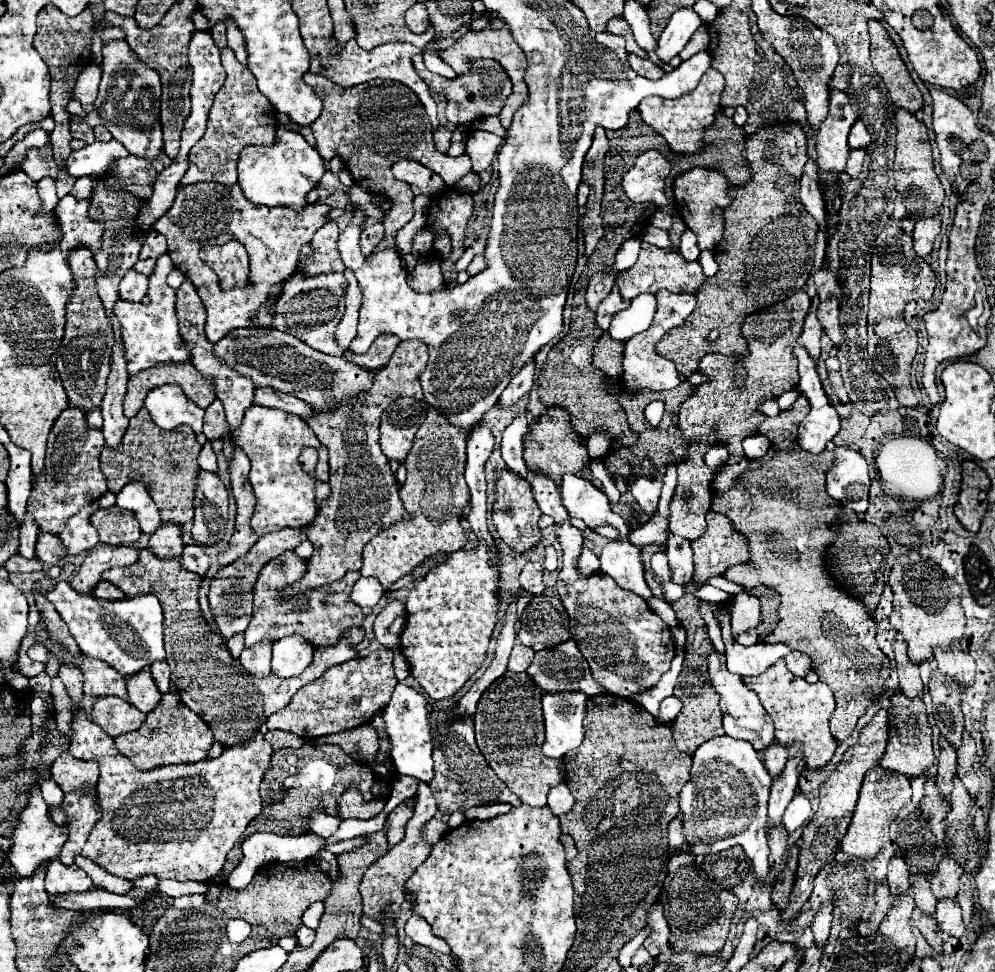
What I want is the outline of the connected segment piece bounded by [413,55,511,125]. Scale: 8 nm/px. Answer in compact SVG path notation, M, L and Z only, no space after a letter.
M421 55L413 57L413 67L417 71L417 75L429 85L429 89L433 93L441 93L447 97L447 101L453 101L455 107L447 109L447 119L453 121L455 125L465 125L467 121L473 119L481 119L481 117L489 117L489 115L499 115L505 99L511 95L511 81L509 77L503 73L503 67L497 61L491 59L475 59L469 65L469 71L465 75L457 75L455 79L445 79L439 77L435 73L431 73Z

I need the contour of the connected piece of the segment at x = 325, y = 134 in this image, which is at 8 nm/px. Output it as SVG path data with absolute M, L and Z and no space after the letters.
M305 73L303 79L307 81L307 85L315 89L315 93L323 101L323 113L311 125L313 135L317 139L319 155L325 161L331 161L333 155L341 155L347 171L351 171L355 179L355 185L361 185L363 189L375 195L379 193L387 195L393 201L391 211L383 219L387 237L377 249L395 247L397 231L413 219L413 213L415 213L413 197L415 195L411 191L411 185L393 179L391 165L399 159L419 161L425 167L433 169L445 181L445 185L453 187L455 185L455 161L469 161L469 157L467 155L447 157L435 149L429 117L419 97L403 83L369 81L357 87L343 89L341 85L335 85L331 79L317 75L317 73Z

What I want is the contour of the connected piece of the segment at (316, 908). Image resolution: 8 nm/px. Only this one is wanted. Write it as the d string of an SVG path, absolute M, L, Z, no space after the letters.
M318 901L313 903L303 914L302 917L303 924L315 930L319 926L324 911L325 911L324 902Z

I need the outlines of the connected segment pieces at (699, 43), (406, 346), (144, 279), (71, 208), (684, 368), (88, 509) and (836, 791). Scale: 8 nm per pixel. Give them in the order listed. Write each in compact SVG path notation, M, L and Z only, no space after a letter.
M701 25L701 27L697 29L697 33L691 37L691 41L687 43L685 49L679 54L681 61L688 60L689 57L693 57L693 55L699 53L699 51L705 51L705 49L707 49L707 43L709 43L709 33L707 33L707 27Z
M409 339L409 341L401 341L399 347L395 349L391 361L379 369L373 371L373 385L367 393L359 393L347 401L341 401L339 405L331 407L329 411L315 411L313 417L307 419L309 427L317 433L319 441L329 449L329 463L331 463L331 477L329 477L329 487L331 493L327 499L321 501L319 513L315 517L315 521L309 525L307 529L307 537L311 541L311 545L315 547L311 559L307 561L307 573L303 575L301 581L287 585L287 589L283 589L281 599L289 599L295 597L299 593L307 593L311 589L323 587L327 583L333 583L337 579L341 579L347 571L355 571L361 569L361 555L363 555L363 547L381 531L391 527L395 521L403 519L403 503L399 499L399 485L393 477L393 471L389 467L389 459L383 455L381 447L379 447L379 423L381 423L381 413L399 397L415 397L415 399L423 399L423 391L421 391L421 383L419 377L425 371L429 359L429 351L427 345L419 339Z
M131 269L121 279L121 285L119 285L121 299L125 299L125 301L141 301L145 297L145 293L147 293L147 285L149 285L149 277L137 273L135 269Z
M65 195L55 207L55 215L63 229L63 239L59 243L63 257L67 259L73 249L89 249L97 253L101 247L103 225L97 219L89 217L89 199L77 199L73 195Z
M779 125L763 127L759 133L747 137L747 147L743 151L747 165L753 173L753 179L743 187L733 187L733 205L725 211L725 237L715 247L715 261L719 271L705 279L699 287L697 307L685 319L681 327L675 327L663 335L657 343L657 353L675 363L677 371L685 377L691 377L699 369L699 361L709 353L723 355L747 355L747 339L741 335L741 327L747 315L761 311L773 303L787 299L791 293L799 291L811 273L813 255L815 255L815 219L803 209L799 201L799 177L807 163L807 137L799 125Z
M93 501L93 503L85 505L81 511L77 511L75 515L71 515L67 519L65 529L57 535L61 539L61 543L65 545L65 549L67 549L67 555L87 553L99 543L97 529L89 521L91 513L95 513L99 509L101 509L101 505Z
M879 709L879 713L871 719L871 723L867 723L861 733L859 733L859 741L855 745L851 745L841 763L835 767L835 771L831 773L831 777L827 781L821 783L819 787L819 809L815 813L815 817L805 825L803 835L801 835L801 851L799 851L799 867L797 867L797 875L795 875L795 885L793 891L789 895L789 905L785 911L781 911L781 921L793 921L797 919L803 903L809 899L811 889L813 889L813 881L817 871L829 861L833 859L833 853L837 851L851 815L855 811L855 803L857 803L857 795L863 783L863 777L869 769L873 769L879 763L879 757L883 757L883 749L887 745L887 709Z

